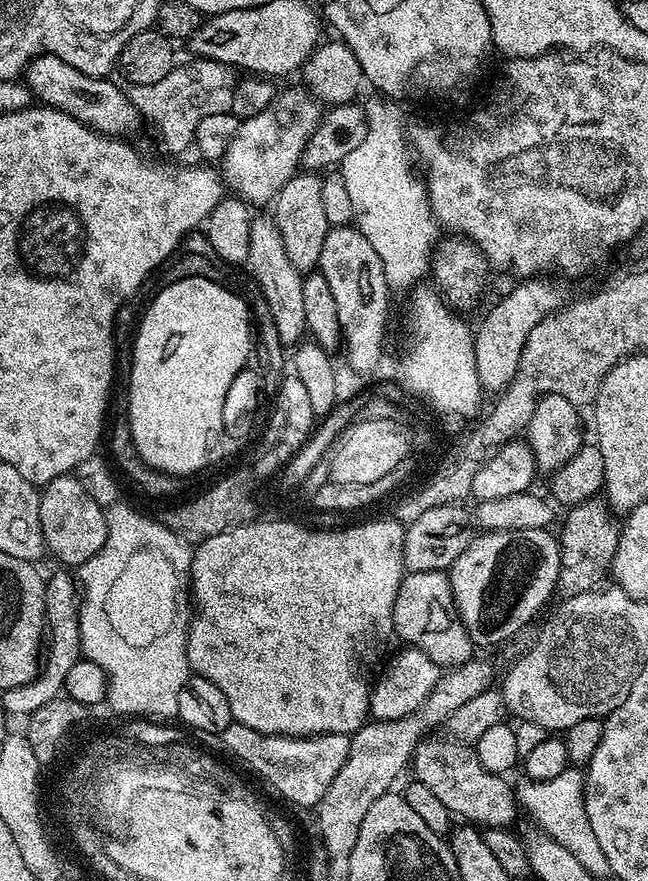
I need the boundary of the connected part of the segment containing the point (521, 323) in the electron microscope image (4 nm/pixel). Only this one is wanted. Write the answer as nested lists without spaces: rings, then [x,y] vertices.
[[[546,276],[529,277],[519,281],[516,288],[512,289],[484,318],[479,328],[477,326],[473,340],[475,342],[475,362],[478,370],[480,385],[483,389],[500,392],[508,387],[518,366],[522,348],[530,334],[530,330],[542,319],[556,313],[569,303],[568,288],[560,278]]]

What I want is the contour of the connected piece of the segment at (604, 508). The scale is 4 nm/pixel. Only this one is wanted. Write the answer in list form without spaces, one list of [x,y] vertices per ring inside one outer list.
[[[593,498],[569,507],[567,512],[568,517],[564,520],[564,529],[558,532],[561,568],[556,584],[556,592],[559,595],[562,594],[561,597],[564,598],[586,594],[605,583],[606,573],[611,569],[612,559],[618,550],[621,529],[619,523],[615,524],[612,521],[613,513],[609,505],[600,498]]]

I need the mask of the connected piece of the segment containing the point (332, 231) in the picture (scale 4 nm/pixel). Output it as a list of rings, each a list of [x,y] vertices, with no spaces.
[[[356,226],[329,227],[318,270],[329,282],[338,314],[360,312],[360,302],[390,304],[390,287],[383,272],[383,262]]]

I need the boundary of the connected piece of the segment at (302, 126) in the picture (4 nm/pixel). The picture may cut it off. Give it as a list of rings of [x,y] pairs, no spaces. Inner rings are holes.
[[[297,86],[297,88],[290,90],[279,91],[270,108],[244,120],[241,123],[241,129],[231,140],[220,164],[225,185],[241,199],[247,201],[249,205],[273,203],[283,186],[299,171],[301,154],[303,154],[309,139],[313,136],[314,130],[320,125],[323,117],[323,105],[307,89]]]

